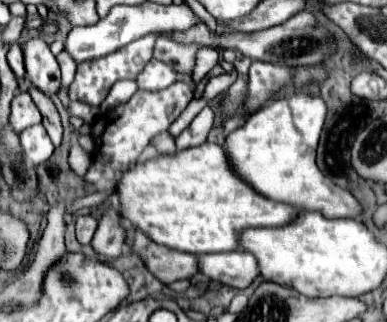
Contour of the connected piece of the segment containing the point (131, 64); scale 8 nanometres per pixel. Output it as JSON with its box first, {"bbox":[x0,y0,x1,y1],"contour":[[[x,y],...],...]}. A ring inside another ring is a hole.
{"bbox":[70,35,156,105],"contour":[[[146,35],[106,57],[100,57],[100,59],[92,59],[92,61],[84,61],[82,65],[78,65],[76,69],[76,77],[74,77],[74,83],[70,85],[70,99],[72,101],[84,101],[88,105],[100,105],[108,91],[112,89],[112,85],[120,79],[134,79],[142,69],[144,65],[152,59],[152,47],[154,47],[154,41],[156,37],[154,35]]]}

